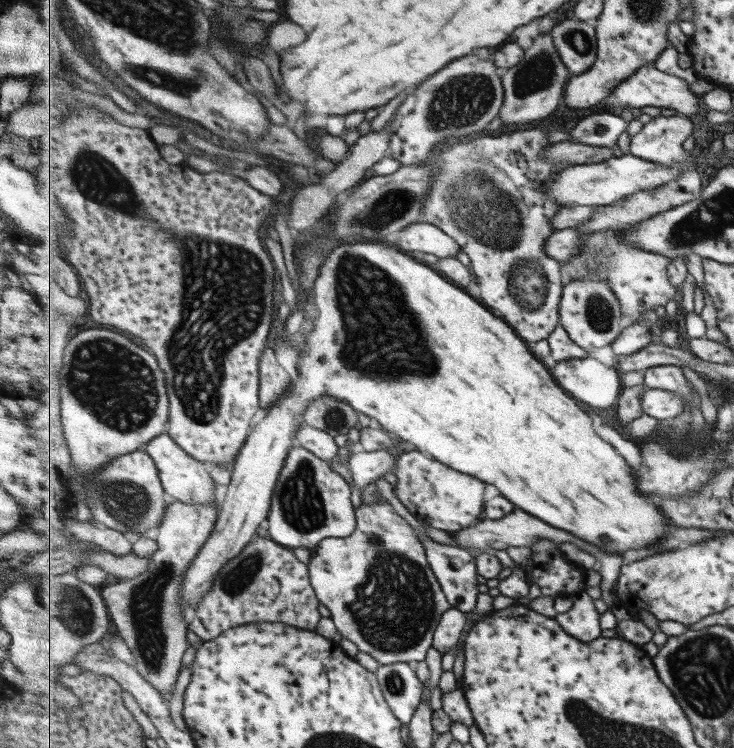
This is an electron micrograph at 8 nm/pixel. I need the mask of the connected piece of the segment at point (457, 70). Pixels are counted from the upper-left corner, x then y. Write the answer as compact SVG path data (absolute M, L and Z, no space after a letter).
M469 54L422 82L423 86L418 86L407 96L389 121L392 158L401 166L427 164L433 148L445 138L465 138L465 134L473 136L485 130L487 124L497 118L504 104L502 74L495 66L495 60L481 60L475 54Z

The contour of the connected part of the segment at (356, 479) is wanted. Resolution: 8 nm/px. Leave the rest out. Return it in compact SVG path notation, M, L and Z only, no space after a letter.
M358 449L353 455L347 467L351 471L353 480L352 494L355 508L361 506L361 491L365 486L374 484L375 480L379 480L389 472L395 472L398 459L395 454L388 450L364 451Z

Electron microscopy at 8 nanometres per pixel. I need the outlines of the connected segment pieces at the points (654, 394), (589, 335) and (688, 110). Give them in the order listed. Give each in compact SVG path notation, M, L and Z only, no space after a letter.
M649 387L643 391L641 402L643 402L645 414L649 414L659 421L684 414L684 410L687 408L687 402L683 396L679 396L679 392Z
M605 278L599 281L581 279L566 282L560 306L560 320L560 325L564 326L571 340L587 351L612 346L624 332L619 298Z
M653 64L645 65L641 67L638 71L633 73L633 76L627 78L623 81L608 96L608 99L604 101L607 107L613 110L621 110L623 106L629 107L638 113L639 108L645 108L646 106L655 106L656 108L667 108L674 109L676 114L681 114L681 116L689 117L691 114L695 114L699 110L699 100L702 98L697 98L698 96L692 92L691 84L687 84L685 80L674 76L673 74L667 74L667 72L661 72L657 70Z

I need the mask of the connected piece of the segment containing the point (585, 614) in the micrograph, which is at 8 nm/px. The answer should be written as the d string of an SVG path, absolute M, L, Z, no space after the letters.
M586 590L573 597L573 606L556 616L557 622L581 642L593 642L601 637L601 614L595 610L595 592Z

